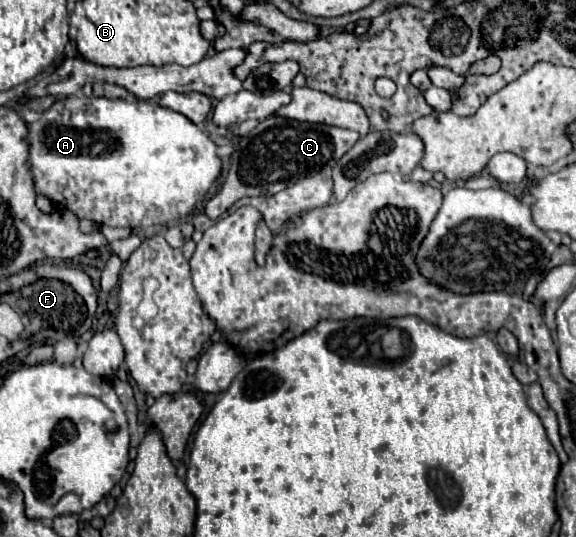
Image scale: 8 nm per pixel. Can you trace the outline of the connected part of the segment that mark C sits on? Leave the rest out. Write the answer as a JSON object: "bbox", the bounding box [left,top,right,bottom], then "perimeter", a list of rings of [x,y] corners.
{"bbox":[204,116,360,220],"perimeter":[[[270,116],[262,120],[248,136],[240,140],[230,162],[230,170],[224,178],[220,192],[216,192],[204,206],[204,214],[210,220],[218,220],[236,200],[248,196],[272,196],[296,180],[310,176],[318,170],[332,170],[332,166],[356,144],[360,138],[354,130],[344,130],[326,124],[308,124]]]}

